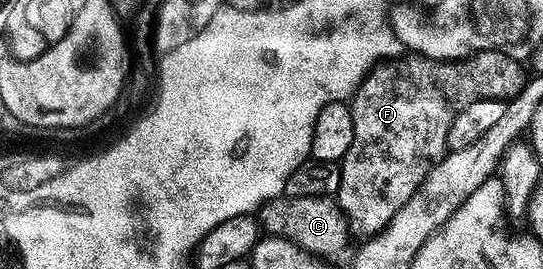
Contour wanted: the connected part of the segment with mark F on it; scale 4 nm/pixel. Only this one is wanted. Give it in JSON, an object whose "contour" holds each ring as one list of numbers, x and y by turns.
{"contour":[[481,51,470,55,468,59,427,59,424,57,398,58,396,61,379,63,353,92,349,103,351,122,355,125,355,137,351,149,341,158,339,189,336,193,338,207,348,223,350,236,364,241,370,235,378,235,388,225,391,217,411,201,411,197,420,192,425,179,434,166,449,151,447,133,451,121,480,99,510,100,525,87,527,74,518,60,507,57,498,51]]}

